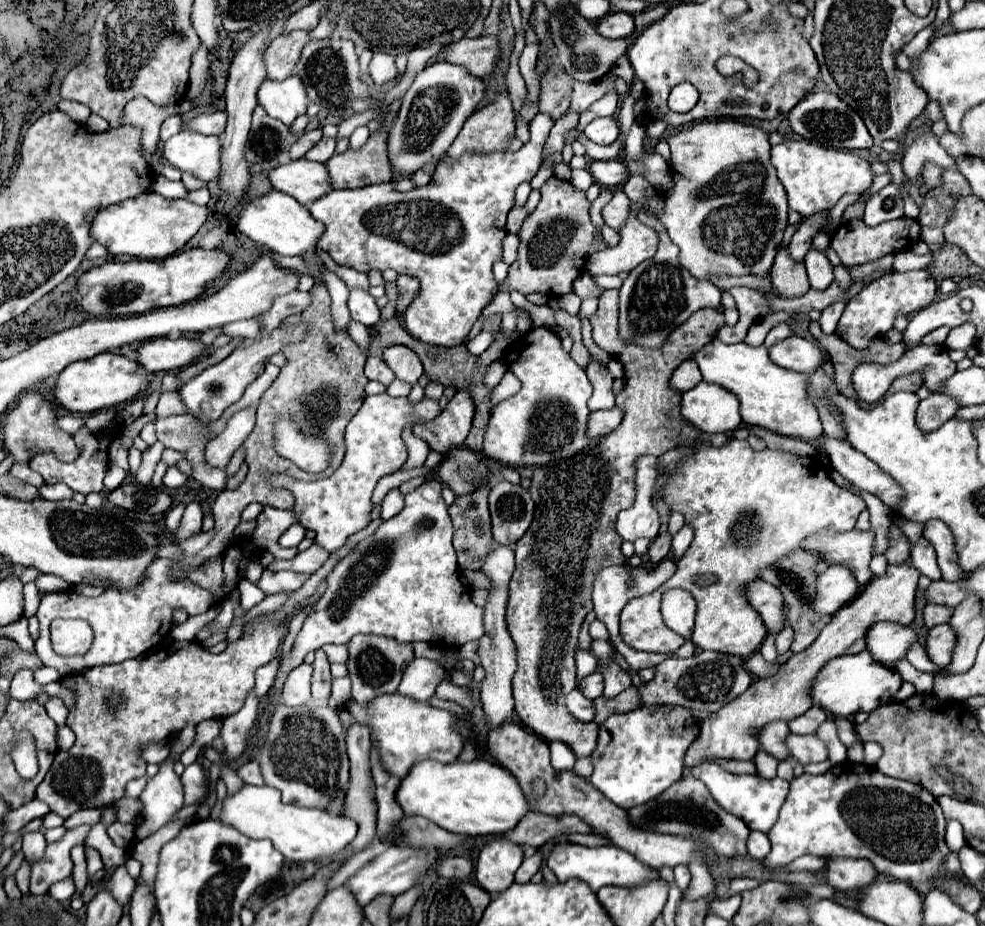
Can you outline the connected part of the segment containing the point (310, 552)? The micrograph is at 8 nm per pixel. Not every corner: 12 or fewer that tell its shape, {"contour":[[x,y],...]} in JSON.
{"contour":[[318,543],[290,561],[274,561],[272,571],[294,569],[312,575],[328,553]]}

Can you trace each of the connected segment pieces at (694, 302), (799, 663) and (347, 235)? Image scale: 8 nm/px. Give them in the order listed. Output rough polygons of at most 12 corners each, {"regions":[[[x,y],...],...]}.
{"regions":[[[658,233],[652,259],[620,287],[618,333],[656,349],[694,311],[718,307],[722,291],[692,277],[678,247]],[[888,565],[818,639],[702,721],[684,767],[752,761],[756,731],[810,707],[820,667],[914,621],[920,571]],[[552,125],[518,153],[444,157],[308,205],[318,247],[356,271],[424,283],[404,313],[462,345],[498,287],[514,191]]]}

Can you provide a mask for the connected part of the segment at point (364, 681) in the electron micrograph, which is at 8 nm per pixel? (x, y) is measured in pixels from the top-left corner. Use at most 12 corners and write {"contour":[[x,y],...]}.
{"contour":[[354,635],[346,667],[352,697],[394,693],[412,643]]}

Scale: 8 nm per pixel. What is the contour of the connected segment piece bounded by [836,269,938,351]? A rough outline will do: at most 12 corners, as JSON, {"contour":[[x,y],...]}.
{"contour":[[928,269],[894,271],[866,285],[836,335],[862,351],[892,329],[898,313],[930,305]]}

